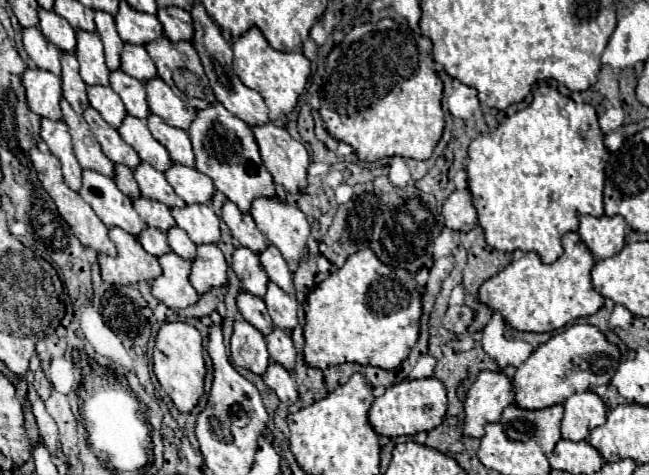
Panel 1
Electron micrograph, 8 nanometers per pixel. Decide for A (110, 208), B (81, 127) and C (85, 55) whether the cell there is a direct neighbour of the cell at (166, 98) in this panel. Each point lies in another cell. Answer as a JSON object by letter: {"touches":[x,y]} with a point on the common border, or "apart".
{"A":"apart","B":"apart","C":"apart"}

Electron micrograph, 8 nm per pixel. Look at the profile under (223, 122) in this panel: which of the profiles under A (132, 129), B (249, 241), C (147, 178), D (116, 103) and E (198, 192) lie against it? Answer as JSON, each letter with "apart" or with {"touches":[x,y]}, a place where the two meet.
{"A":"apart","B":{"touches":[237,207]},"C":"apart","D":"apart","E":{"touches":[207,176]}}

